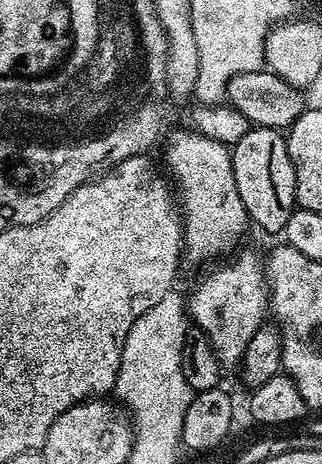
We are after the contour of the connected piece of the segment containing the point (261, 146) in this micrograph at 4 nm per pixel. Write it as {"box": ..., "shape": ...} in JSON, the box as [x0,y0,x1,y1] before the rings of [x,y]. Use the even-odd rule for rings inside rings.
{"box":[231,126,296,235],"shape":[[[271,126],[249,128],[246,136],[231,147],[235,183],[251,225],[279,235],[296,205],[296,173],[288,155],[285,135]]]}

